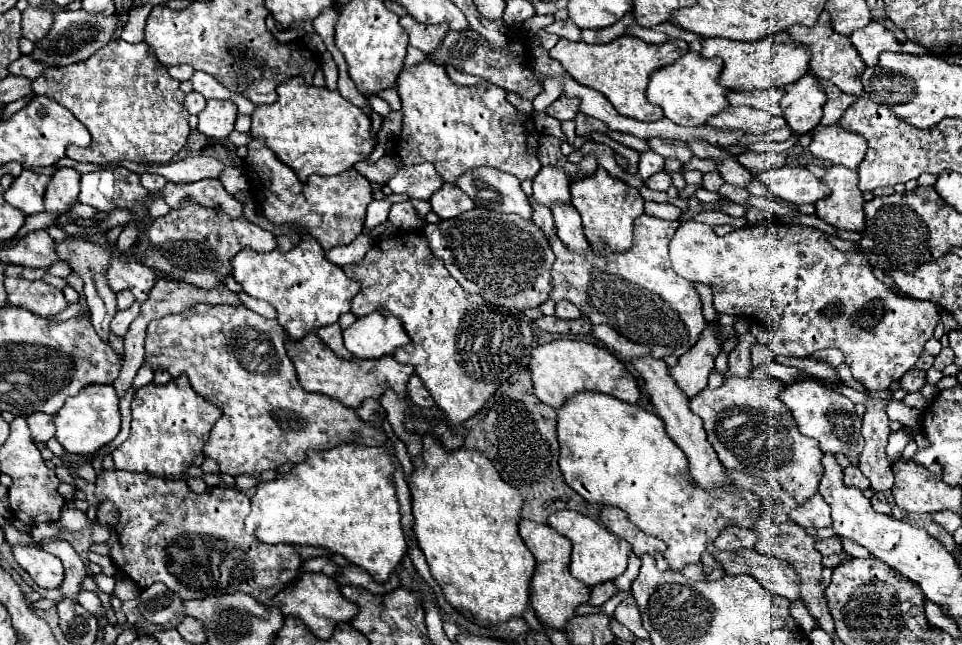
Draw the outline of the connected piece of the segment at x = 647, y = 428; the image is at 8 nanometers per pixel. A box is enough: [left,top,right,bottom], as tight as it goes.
[557,391,761,571]

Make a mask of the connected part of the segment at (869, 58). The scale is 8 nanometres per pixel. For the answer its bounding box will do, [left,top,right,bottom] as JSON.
[851,21,929,65]

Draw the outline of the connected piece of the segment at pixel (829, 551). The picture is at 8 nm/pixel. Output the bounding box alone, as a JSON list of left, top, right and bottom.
[815,535,843,557]

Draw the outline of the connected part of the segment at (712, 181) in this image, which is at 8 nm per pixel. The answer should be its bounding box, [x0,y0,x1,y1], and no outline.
[702,171,724,191]

